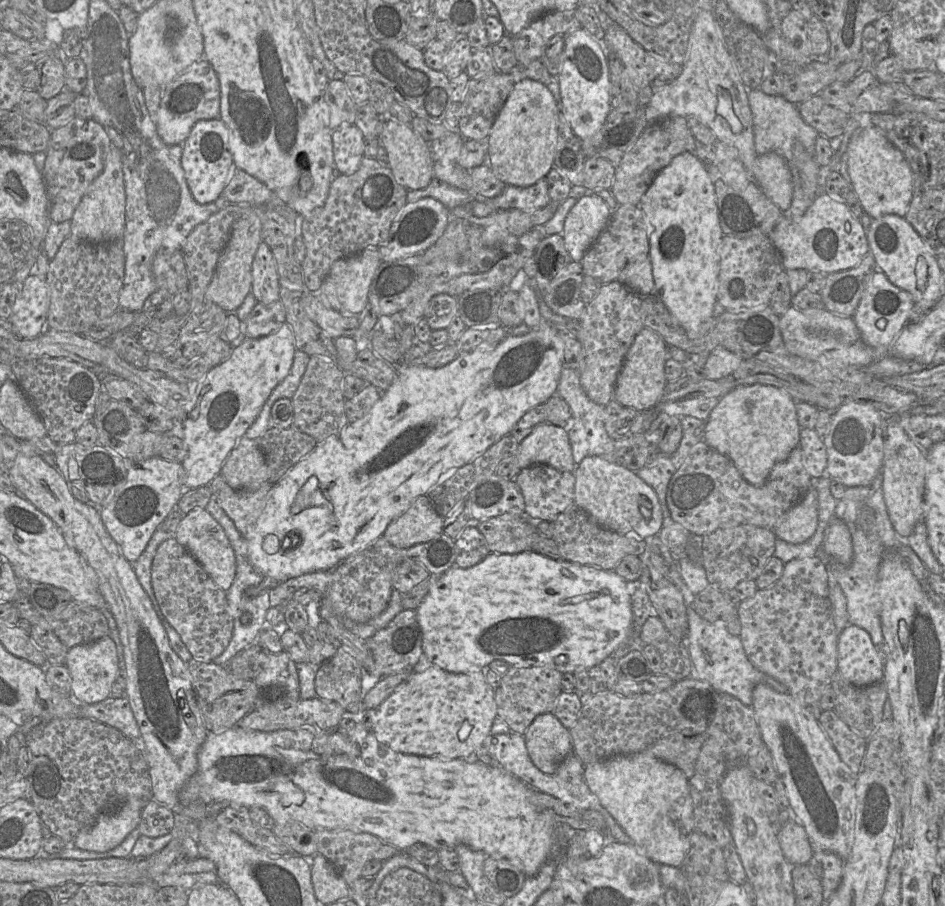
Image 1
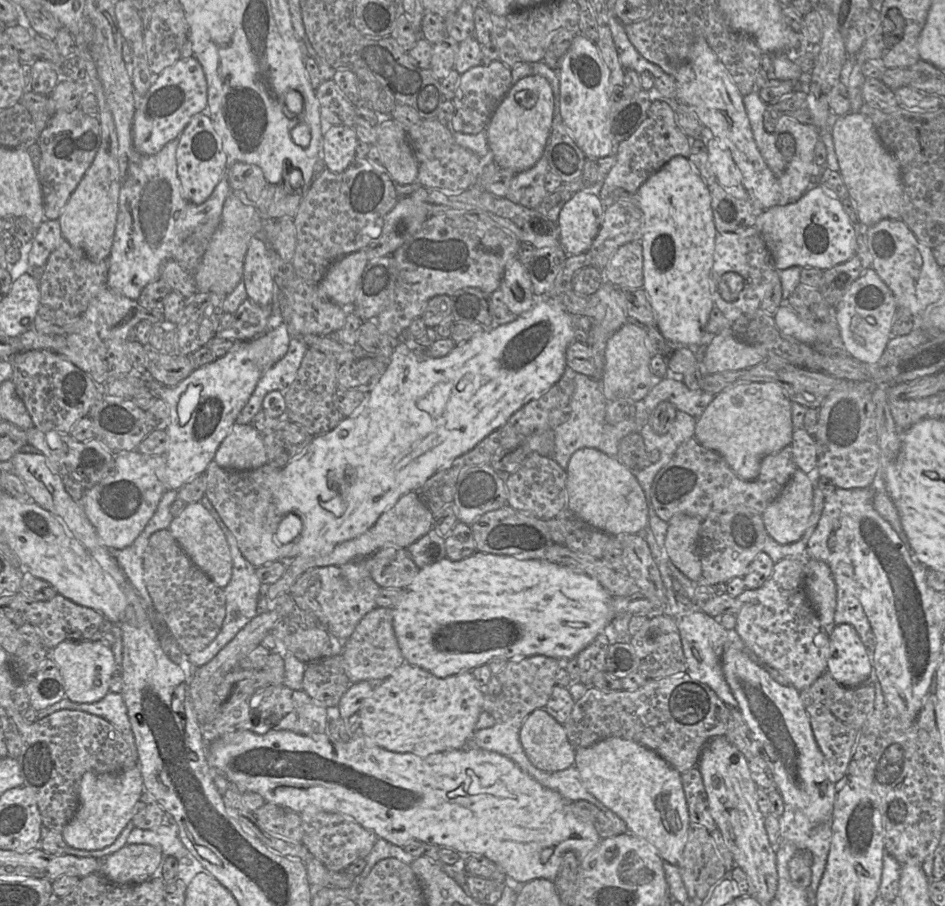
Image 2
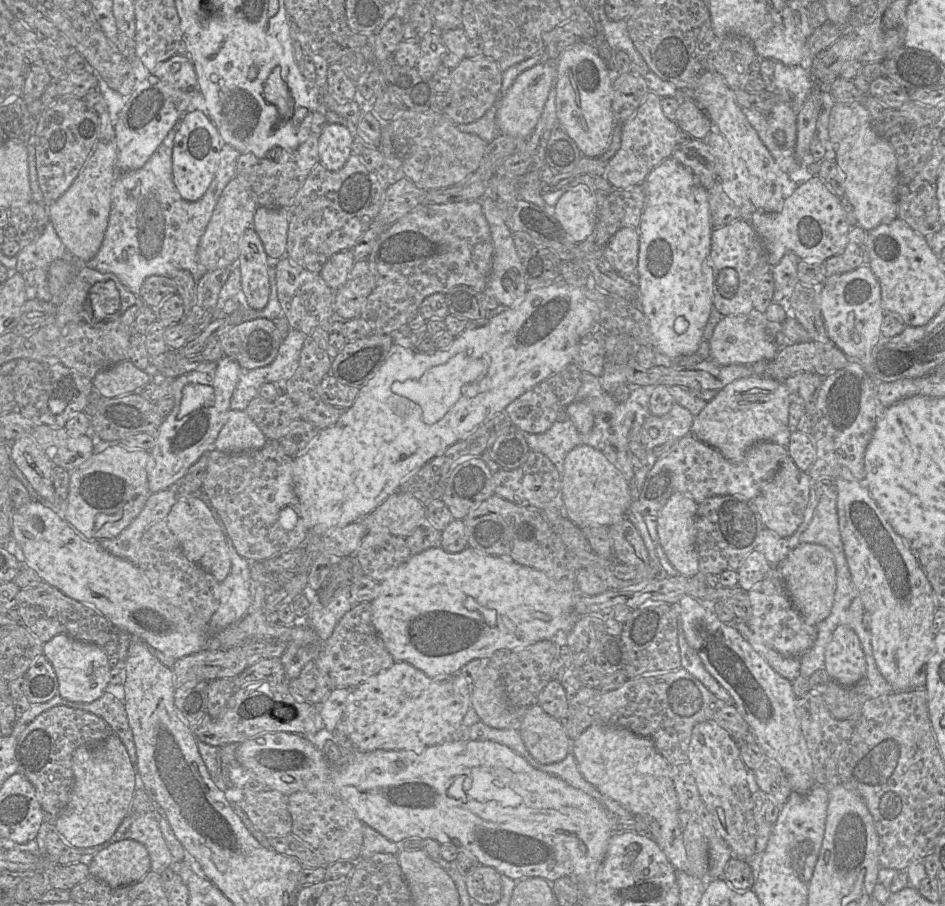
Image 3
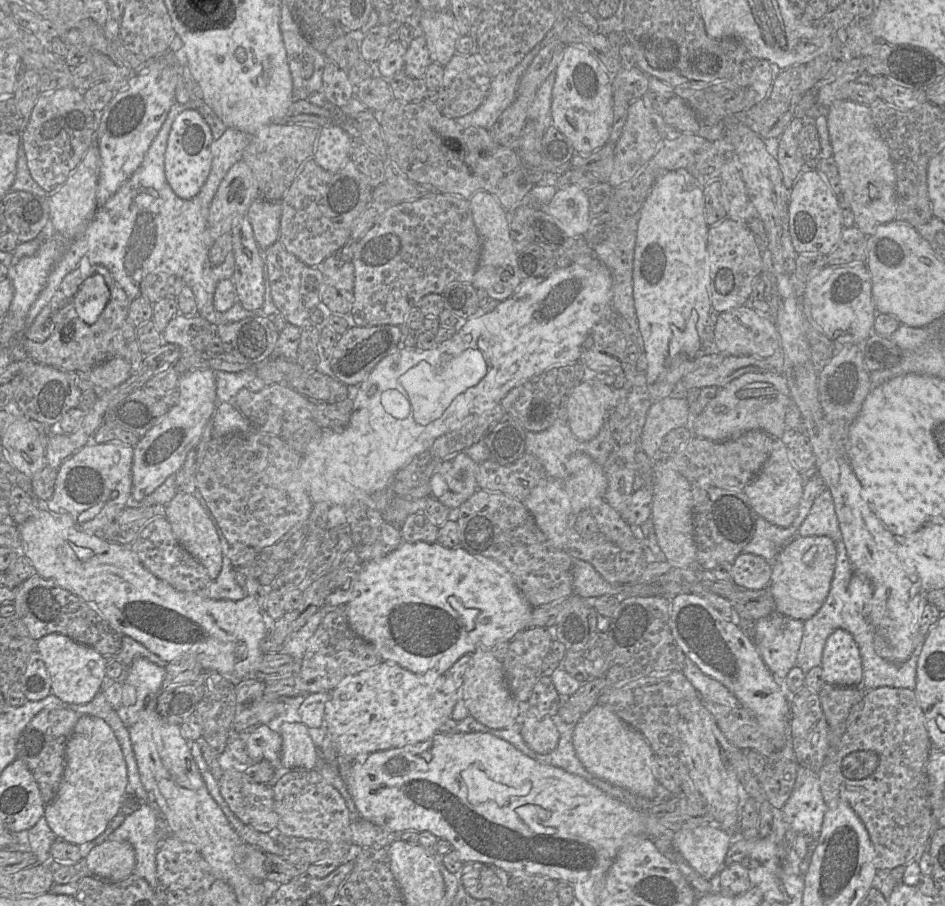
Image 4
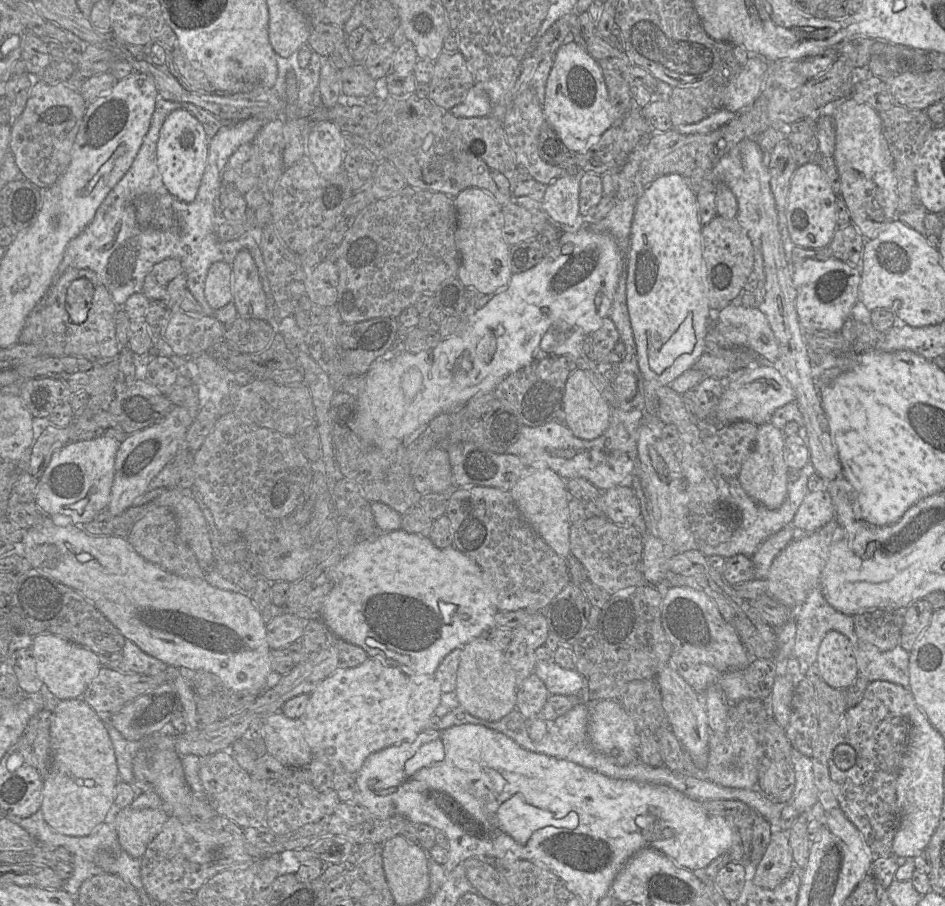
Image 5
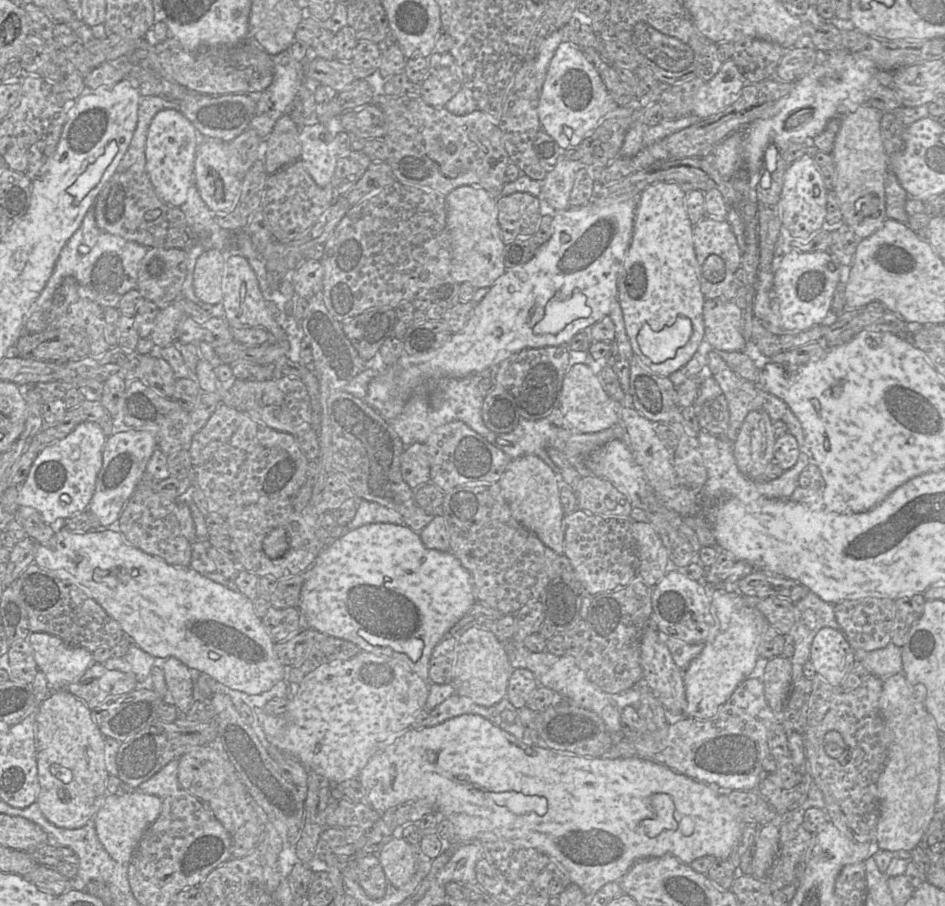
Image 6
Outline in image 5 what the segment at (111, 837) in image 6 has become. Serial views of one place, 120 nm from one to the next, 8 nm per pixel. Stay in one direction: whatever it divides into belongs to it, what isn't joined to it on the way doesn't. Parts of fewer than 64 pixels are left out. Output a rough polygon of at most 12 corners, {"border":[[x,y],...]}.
{"border":[[121,809],[115,819],[121,847],[141,858],[169,815]]}

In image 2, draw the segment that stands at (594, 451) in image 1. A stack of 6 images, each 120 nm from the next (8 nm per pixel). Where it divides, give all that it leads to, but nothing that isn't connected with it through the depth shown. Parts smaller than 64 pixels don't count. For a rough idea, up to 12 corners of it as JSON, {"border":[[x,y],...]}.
{"border":[[573,370],[567,419],[553,429],[552,458],[594,448],[616,458],[635,419],[612,425],[599,381]]}

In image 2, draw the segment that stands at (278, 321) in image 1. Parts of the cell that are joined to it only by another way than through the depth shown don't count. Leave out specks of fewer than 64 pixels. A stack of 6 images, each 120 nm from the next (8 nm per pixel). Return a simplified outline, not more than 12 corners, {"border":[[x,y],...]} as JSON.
{"border":[[246,299],[215,337],[252,340],[270,328],[270,305]]}

